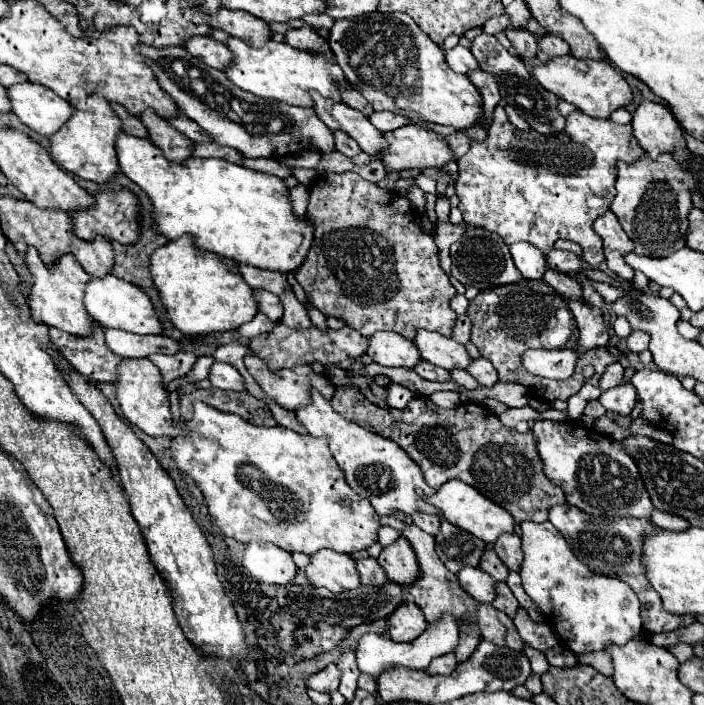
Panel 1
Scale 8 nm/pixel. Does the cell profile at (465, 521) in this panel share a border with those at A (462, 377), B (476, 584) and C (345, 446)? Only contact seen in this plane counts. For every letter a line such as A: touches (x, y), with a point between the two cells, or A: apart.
A: apart
B: apart
C: touches (432, 504)

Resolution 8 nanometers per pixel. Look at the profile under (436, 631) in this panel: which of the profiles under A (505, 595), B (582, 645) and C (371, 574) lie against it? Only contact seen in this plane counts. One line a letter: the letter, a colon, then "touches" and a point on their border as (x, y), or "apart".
A: apart
B: apart
C: apart

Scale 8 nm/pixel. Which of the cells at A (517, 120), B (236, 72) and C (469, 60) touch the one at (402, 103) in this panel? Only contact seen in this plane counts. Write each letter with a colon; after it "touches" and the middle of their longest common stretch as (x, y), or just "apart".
A: apart
B: touches (341, 69)
C: touches (451, 67)

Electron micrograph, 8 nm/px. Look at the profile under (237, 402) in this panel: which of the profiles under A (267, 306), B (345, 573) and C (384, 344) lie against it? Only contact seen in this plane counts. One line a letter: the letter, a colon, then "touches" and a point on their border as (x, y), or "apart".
A: apart
B: apart
C: apart

